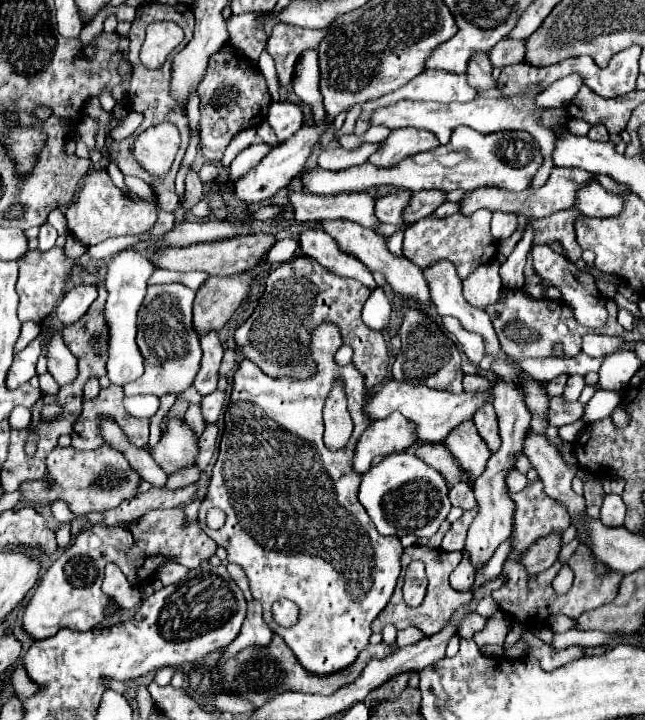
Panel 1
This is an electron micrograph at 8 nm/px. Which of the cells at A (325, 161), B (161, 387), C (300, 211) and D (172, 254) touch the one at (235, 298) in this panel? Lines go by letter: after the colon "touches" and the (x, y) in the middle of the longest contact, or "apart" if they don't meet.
A: apart
B: touches (193, 316)
C: apart
D: touches (228, 274)

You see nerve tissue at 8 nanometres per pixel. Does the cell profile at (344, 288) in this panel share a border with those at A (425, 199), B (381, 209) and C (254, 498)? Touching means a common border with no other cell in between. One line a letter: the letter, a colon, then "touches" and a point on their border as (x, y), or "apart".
A: apart
B: apart
C: touches (258, 367)

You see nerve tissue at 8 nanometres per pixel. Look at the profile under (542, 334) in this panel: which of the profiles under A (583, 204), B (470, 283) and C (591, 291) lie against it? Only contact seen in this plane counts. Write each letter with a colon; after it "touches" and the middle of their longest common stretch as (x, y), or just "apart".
A: apart
B: touches (496, 301)
C: touches (574, 315)

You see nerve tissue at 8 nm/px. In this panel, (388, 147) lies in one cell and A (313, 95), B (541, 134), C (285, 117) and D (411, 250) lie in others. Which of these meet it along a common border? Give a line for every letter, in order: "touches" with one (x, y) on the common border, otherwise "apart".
A: apart
B: touches (420, 128)
C: apart
D: apart

